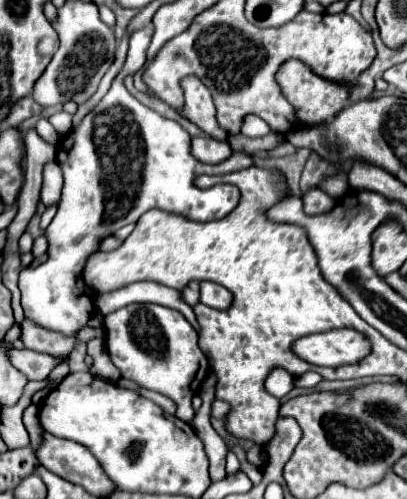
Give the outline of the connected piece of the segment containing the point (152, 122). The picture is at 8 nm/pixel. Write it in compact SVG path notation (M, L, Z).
M152 25L132 33L126 63L112 81L110 91L76 129L60 139L56 147L56 161L64 175L64 187L58 213L46 229L50 259L40 267L22 269L18 287L22 293L24 317L46 331L54 331L64 337L72 337L94 313L96 295L86 287L82 269L84 259L98 251L100 239L128 223L136 223L140 215L150 209L162 209L202 223L222 219L236 207L238 189L234 185L200 189L194 183L196 177L202 173L234 173L252 165L250 157L238 151L216 165L196 161L190 155L190 135L182 125L144 107L126 91L122 79L142 69L152 35Z

